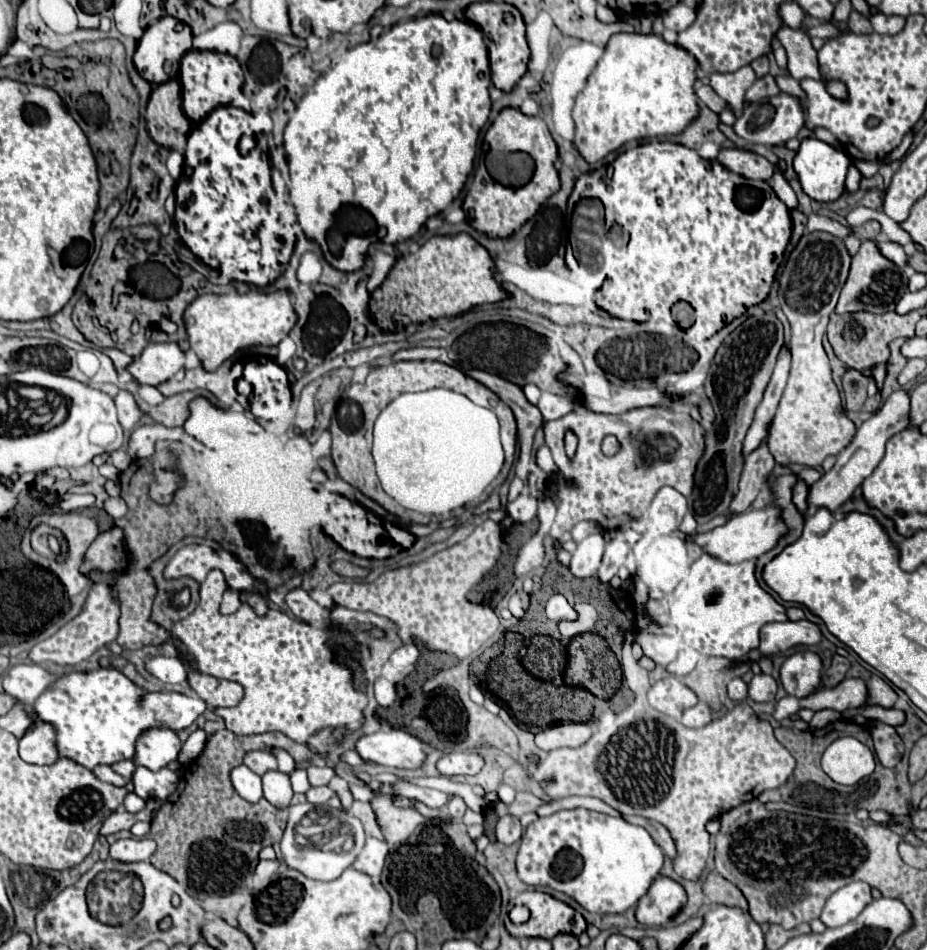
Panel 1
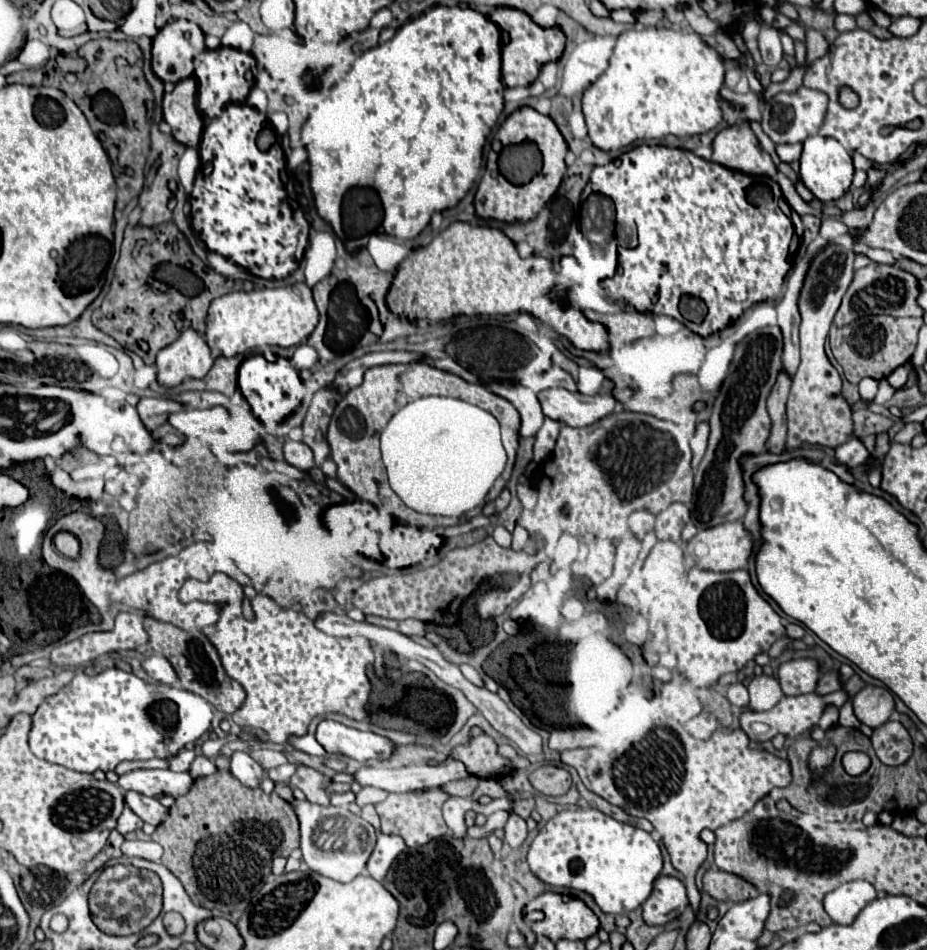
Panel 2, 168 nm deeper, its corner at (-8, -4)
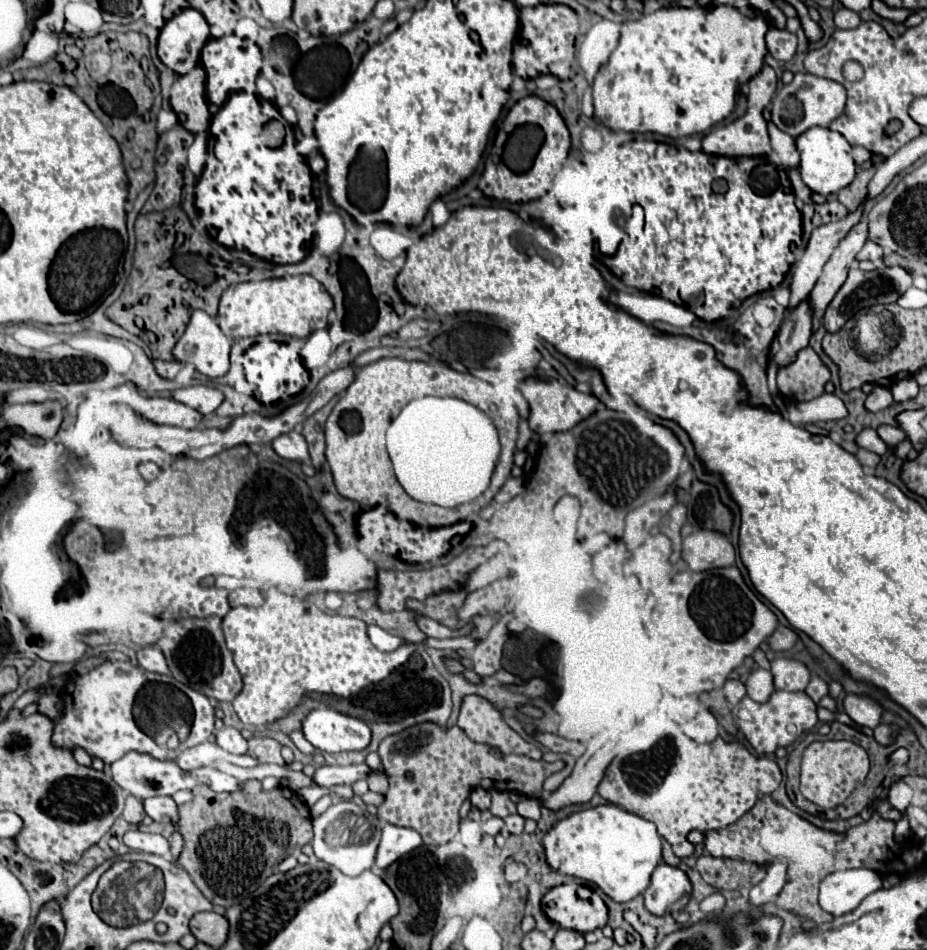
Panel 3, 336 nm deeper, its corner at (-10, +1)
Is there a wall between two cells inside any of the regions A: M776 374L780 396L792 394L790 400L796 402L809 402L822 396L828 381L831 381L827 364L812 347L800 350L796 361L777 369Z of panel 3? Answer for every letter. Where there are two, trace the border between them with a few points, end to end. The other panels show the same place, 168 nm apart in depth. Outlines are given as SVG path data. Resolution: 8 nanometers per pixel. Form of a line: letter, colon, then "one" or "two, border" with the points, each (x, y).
A: one

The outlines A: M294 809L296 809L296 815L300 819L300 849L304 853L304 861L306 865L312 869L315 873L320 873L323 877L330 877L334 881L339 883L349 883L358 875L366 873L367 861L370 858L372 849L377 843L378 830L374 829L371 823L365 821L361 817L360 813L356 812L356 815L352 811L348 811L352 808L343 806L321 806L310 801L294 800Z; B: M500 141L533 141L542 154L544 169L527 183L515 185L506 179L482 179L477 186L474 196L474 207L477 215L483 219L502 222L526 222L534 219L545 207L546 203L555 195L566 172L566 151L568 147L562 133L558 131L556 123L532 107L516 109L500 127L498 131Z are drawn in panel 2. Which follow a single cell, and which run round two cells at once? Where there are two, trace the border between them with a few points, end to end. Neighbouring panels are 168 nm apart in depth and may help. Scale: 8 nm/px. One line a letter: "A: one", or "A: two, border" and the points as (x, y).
A: one
B: one

